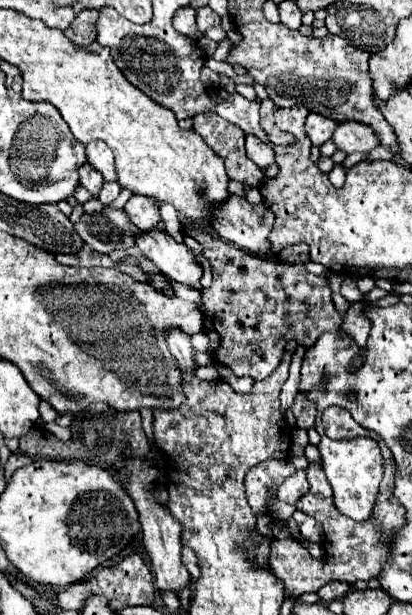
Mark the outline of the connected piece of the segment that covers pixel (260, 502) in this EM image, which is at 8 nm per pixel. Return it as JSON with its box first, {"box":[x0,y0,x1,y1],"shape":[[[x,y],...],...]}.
{"box":[244,457,294,513],"shape":[[[290,457],[284,459],[268,459],[258,463],[252,471],[248,471],[244,485],[246,485],[246,499],[254,513],[266,513],[266,491],[268,487],[278,489],[280,483],[294,473],[294,465]]]}

